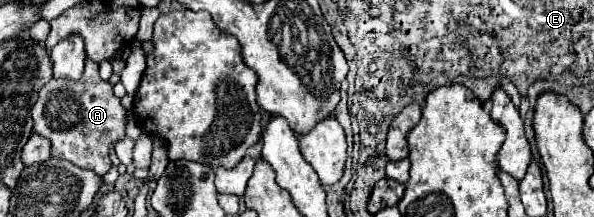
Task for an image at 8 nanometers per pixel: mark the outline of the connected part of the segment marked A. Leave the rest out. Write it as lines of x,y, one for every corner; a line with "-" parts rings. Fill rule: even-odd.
86,60
84,76
78,82
60,82
60,94
44,94
42,88
38,102
32,108
34,132
52,142
52,156
68,160
80,168
92,168
100,176
104,176
112,166
108,158
110,146
124,138
124,114
126,110
122,108
120,98
114,96
112,84
100,78
98,64
92,60

